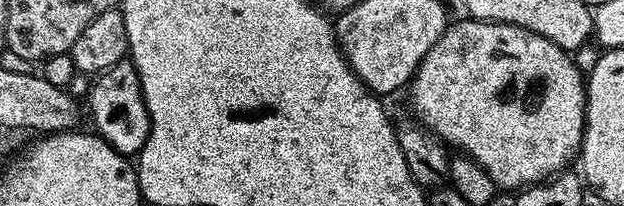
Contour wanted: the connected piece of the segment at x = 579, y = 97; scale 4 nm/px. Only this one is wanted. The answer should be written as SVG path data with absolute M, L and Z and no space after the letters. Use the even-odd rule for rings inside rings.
M464 19L459 21L458 24L450 23L446 27L444 34L439 38L439 42L435 42L435 46L431 46L431 50L418 66L417 72L407 88L409 104L413 107L414 112L412 115L424 128L428 128L438 138L444 140L446 145L452 146L454 149L457 147L457 150L460 150L466 156L470 156L476 164L483 166L483 170L487 170L487 174L495 181L498 189L513 188L512 190L520 190L530 184L540 184L558 175L562 170L568 169L572 165L569 163L572 160L574 163L578 159L581 151L581 140L585 137L585 97L587 95L587 84L583 79L583 72L581 76L580 70L573 65L573 60L569 57L572 55L555 42L548 40L546 36L540 36L531 30L520 28L517 24L501 24L497 20ZM528 88L538 88L541 93L534 100L525 100L525 91Z

